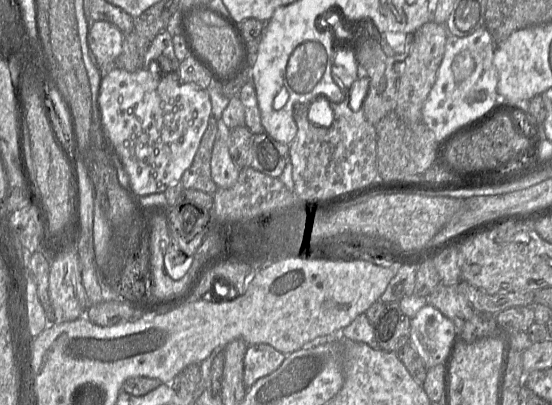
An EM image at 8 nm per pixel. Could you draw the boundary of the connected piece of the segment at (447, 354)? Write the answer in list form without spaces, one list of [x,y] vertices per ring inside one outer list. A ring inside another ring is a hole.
[[[428,303],[416,314],[410,322],[410,343],[423,359],[425,366],[430,369],[442,364],[443,370],[453,357],[453,346],[458,339],[454,323],[440,310]]]

